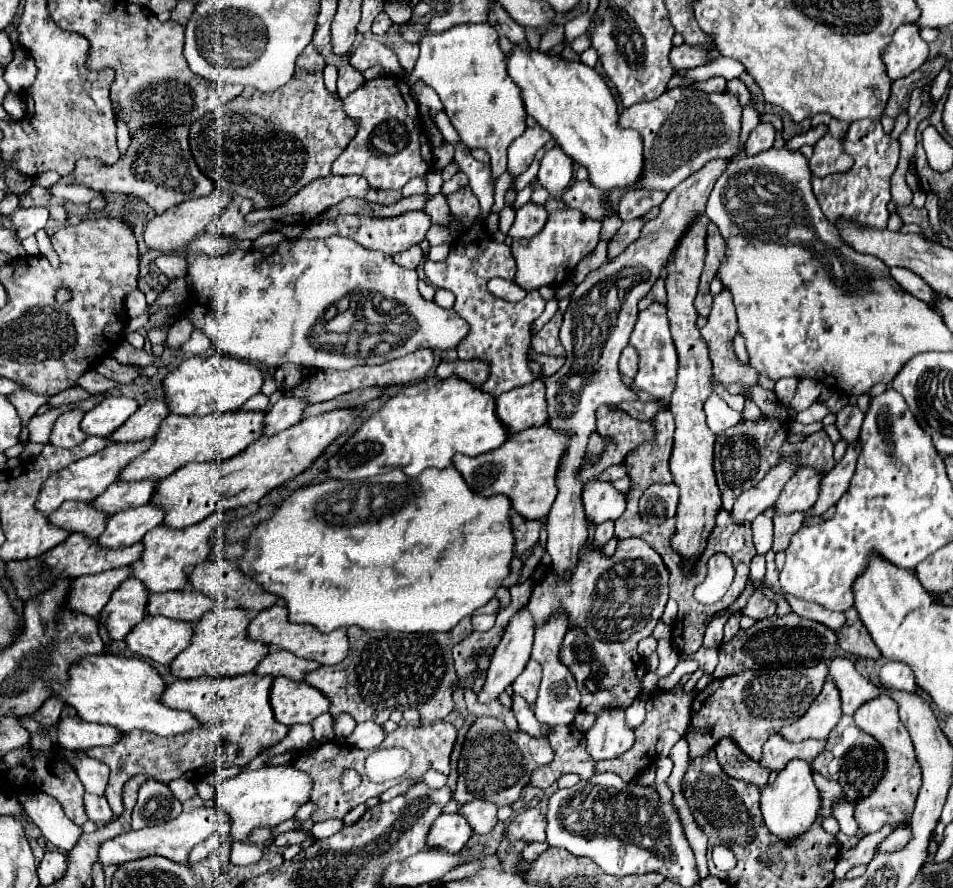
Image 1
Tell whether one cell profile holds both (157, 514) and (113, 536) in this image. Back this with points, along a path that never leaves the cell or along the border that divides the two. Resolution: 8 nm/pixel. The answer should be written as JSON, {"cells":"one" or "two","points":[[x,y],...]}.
{"cells":"one","points":[[130,525]]}

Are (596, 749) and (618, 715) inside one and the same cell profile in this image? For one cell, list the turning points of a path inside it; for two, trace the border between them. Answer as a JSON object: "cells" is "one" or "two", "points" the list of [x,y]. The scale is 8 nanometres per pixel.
{"cells":"one","points":[[601,727]]}

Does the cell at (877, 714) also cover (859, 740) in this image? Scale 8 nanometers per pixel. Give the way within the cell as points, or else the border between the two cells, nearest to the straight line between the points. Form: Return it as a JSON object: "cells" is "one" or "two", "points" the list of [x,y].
{"cells":"two","points":[[853,717],[854,722],[862,730],[864,730],[864,732],[871,734],[880,743],[880,746],[882,747],[885,756],[884,772]]}

